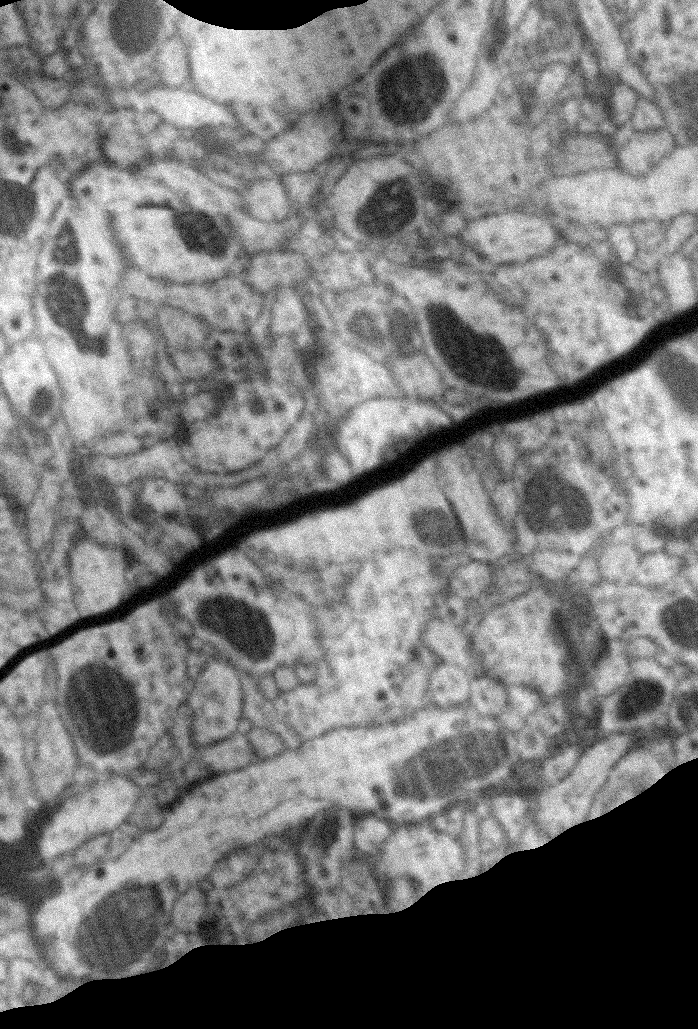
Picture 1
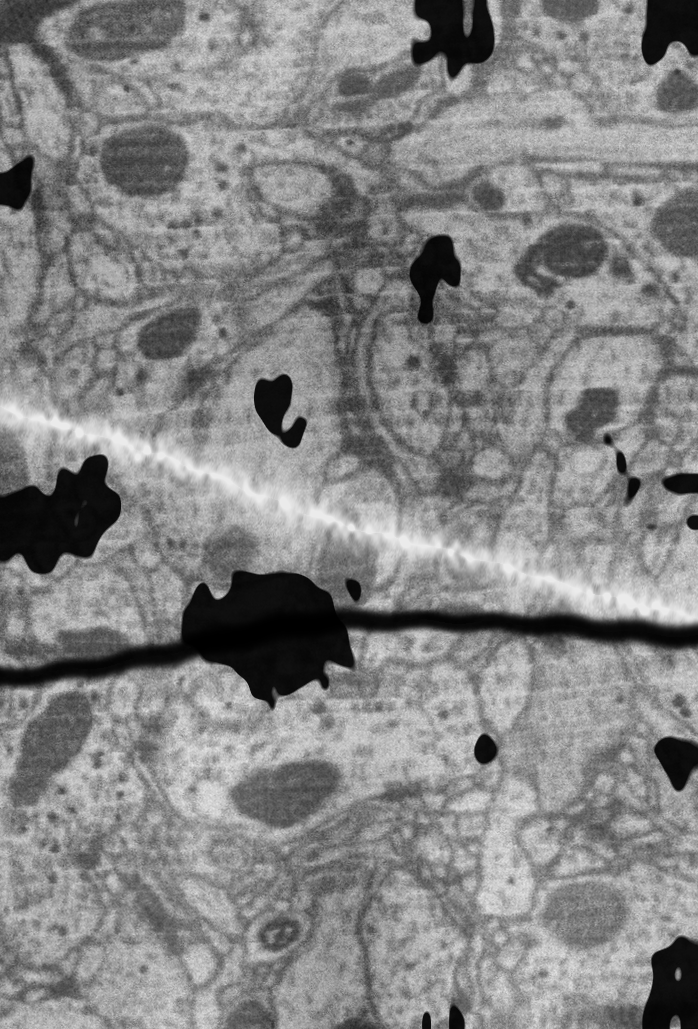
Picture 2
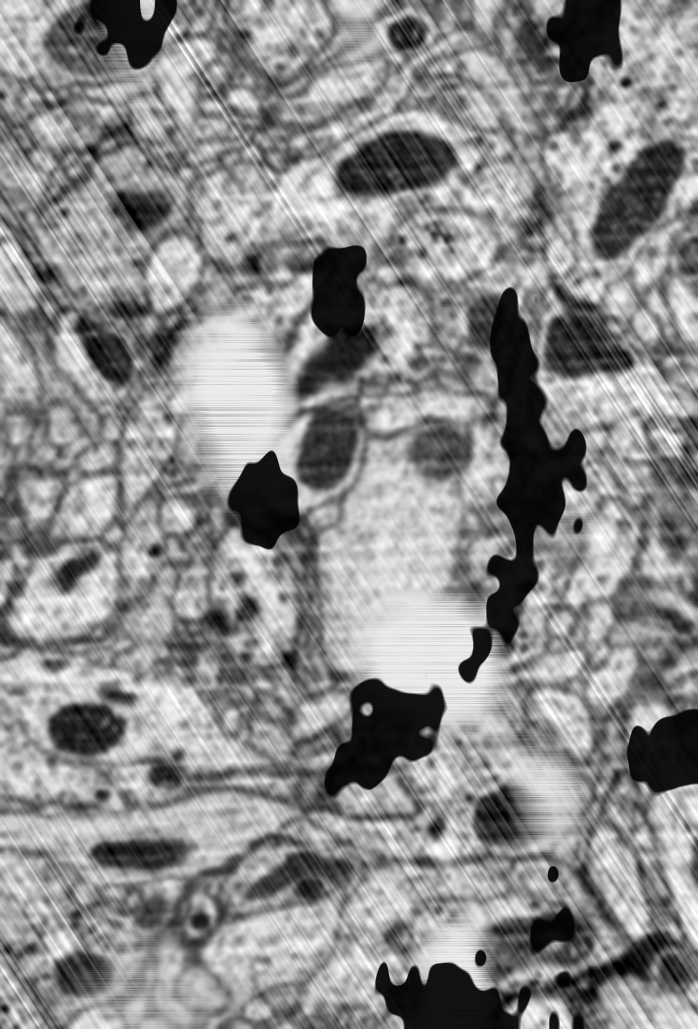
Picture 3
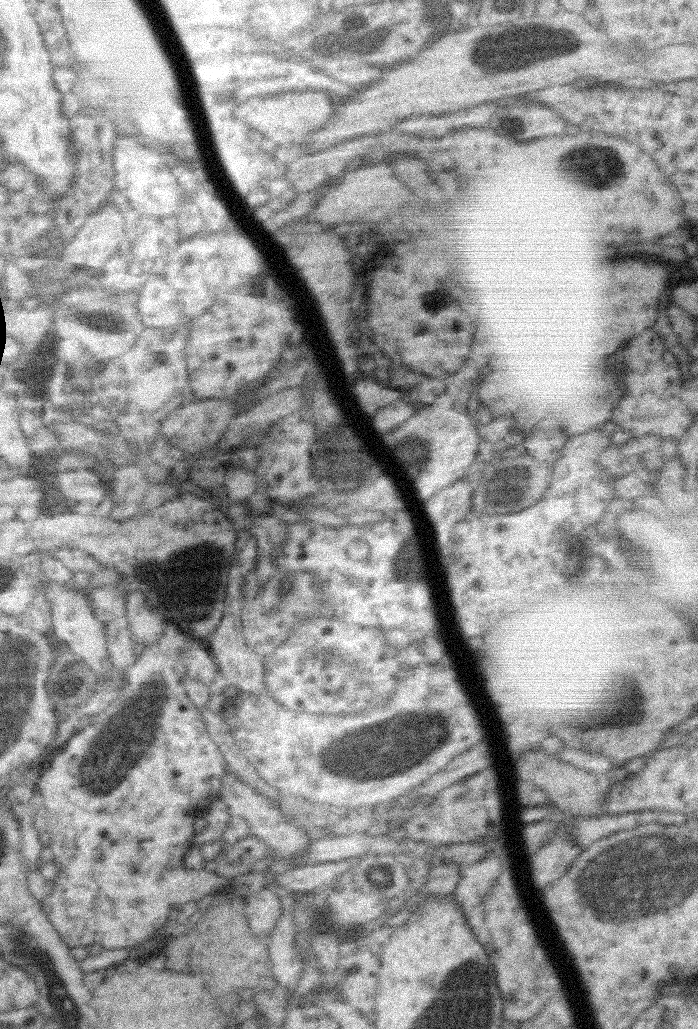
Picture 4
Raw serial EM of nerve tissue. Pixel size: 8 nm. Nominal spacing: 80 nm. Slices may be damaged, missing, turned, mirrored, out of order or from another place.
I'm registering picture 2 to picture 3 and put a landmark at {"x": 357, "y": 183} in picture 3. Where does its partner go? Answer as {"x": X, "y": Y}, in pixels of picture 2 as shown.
{"x": 325, "y": 770}

